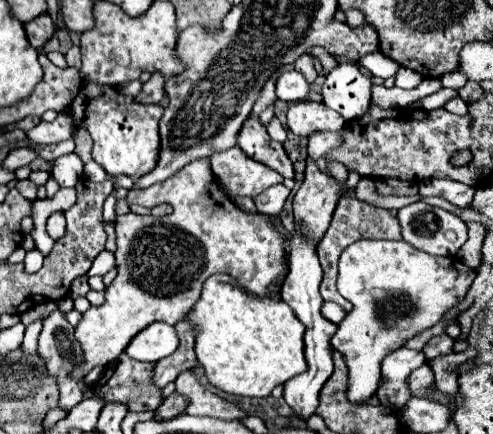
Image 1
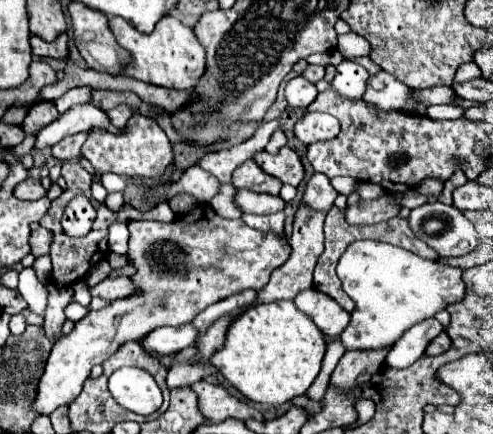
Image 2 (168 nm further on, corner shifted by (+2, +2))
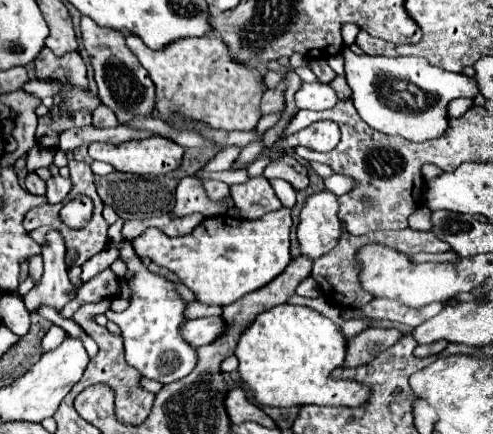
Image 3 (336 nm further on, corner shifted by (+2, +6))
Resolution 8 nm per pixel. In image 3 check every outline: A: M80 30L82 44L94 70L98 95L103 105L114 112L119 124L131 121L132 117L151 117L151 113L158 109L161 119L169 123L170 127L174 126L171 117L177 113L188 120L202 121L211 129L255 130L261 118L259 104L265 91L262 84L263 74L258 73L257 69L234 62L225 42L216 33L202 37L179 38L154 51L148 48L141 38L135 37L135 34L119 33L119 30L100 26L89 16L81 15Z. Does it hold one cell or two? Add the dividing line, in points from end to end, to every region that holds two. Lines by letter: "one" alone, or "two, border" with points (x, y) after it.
A: two, border (125, 33), (125, 44), (145, 69), (153, 83), (155, 108)

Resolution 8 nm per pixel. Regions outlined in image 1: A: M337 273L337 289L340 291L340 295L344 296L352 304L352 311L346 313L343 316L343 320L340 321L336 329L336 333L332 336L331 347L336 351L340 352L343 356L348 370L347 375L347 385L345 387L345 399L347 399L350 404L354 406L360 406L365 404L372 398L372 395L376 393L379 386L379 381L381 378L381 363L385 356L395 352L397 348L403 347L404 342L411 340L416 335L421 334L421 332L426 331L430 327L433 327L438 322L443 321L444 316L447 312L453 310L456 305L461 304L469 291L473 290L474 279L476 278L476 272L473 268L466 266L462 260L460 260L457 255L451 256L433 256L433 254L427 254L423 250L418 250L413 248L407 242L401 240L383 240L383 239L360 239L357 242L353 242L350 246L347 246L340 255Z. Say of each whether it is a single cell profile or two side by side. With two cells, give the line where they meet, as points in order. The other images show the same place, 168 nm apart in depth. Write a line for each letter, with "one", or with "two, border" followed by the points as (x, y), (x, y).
A: one

